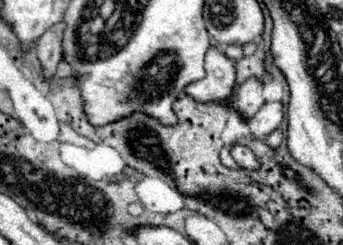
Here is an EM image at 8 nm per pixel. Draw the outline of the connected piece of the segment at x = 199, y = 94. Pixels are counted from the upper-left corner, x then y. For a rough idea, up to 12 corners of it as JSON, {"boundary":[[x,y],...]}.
{"boundary":[[206,53],[206,77],[184,91],[198,103],[232,105],[236,63]]}

